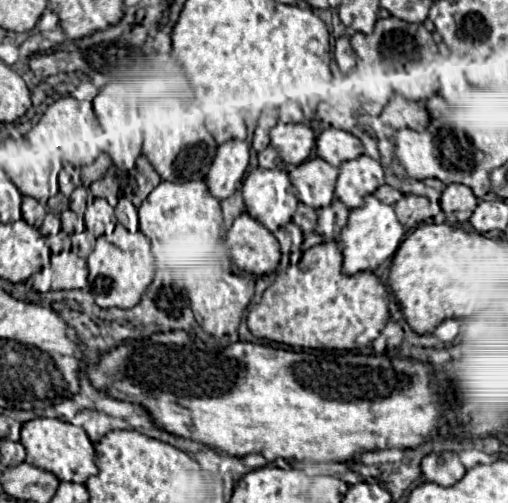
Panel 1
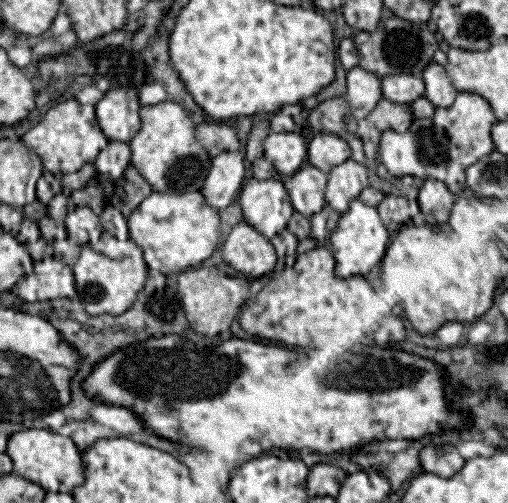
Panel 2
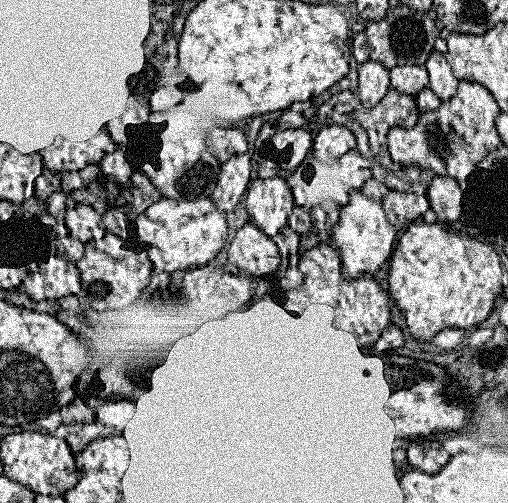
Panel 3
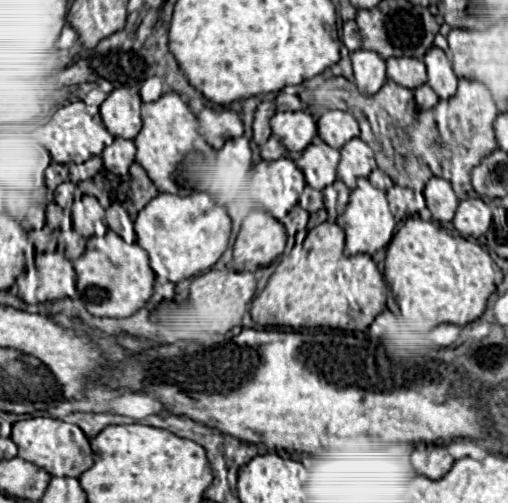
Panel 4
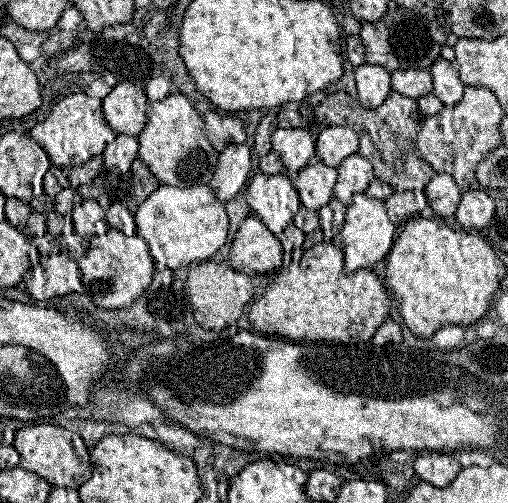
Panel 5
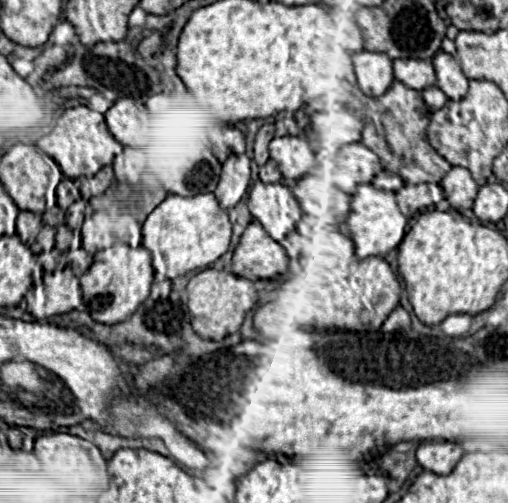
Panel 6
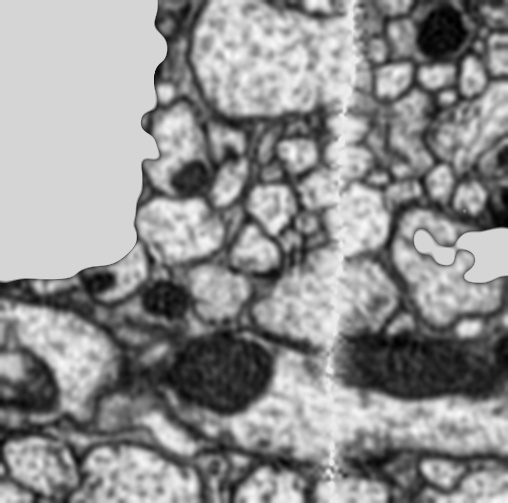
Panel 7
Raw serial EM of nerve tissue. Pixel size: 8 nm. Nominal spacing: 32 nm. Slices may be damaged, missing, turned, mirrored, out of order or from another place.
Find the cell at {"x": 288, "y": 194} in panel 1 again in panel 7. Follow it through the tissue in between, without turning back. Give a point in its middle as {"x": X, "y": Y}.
{"x": 274, "y": 205}

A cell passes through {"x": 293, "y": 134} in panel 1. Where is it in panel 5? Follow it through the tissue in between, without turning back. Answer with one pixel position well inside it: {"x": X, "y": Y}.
{"x": 296, "y": 146}

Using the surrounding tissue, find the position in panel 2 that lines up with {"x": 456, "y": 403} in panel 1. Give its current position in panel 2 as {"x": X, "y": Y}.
{"x": 456, "y": 399}

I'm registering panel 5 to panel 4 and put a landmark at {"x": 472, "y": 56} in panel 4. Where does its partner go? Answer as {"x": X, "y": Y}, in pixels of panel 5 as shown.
{"x": 479, "y": 66}

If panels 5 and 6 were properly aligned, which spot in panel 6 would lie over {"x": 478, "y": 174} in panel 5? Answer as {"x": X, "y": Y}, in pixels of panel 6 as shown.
{"x": 493, "y": 168}

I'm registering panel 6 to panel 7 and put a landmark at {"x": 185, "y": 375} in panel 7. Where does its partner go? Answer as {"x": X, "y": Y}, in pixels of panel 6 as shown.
{"x": 189, "y": 392}

